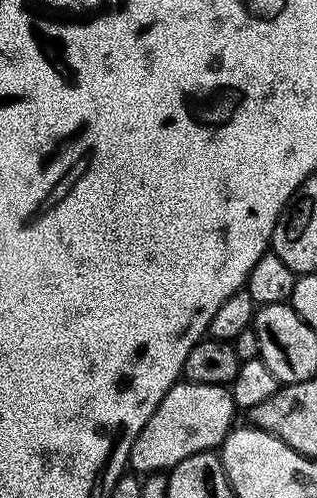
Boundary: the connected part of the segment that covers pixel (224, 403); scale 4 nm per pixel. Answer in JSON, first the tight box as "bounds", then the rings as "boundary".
{"bounds":[130,380,237,476],"boundary":[[[186,380],[176,382],[137,436],[131,449],[130,469],[140,476],[167,472],[189,456],[222,447],[233,429],[231,421],[235,414],[237,407],[228,387],[193,384]]]}

